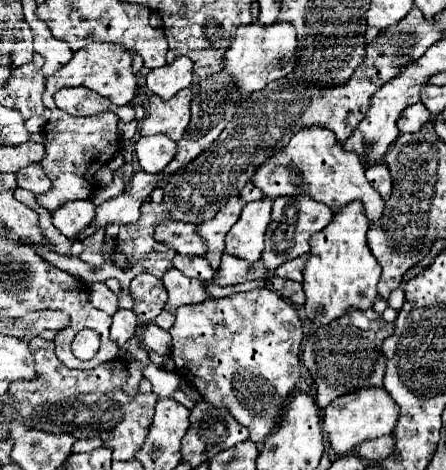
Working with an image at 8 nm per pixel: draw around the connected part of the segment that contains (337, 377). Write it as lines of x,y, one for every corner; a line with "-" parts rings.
372,317
368,329
358,329
350,321
332,321
330,325
318,327
318,331
308,339
302,351
302,361
316,383
316,405
324,409
336,397
364,389
382,387
382,377
386,369
386,357
382,353
382,343
394,333
394,323
386,323
382,317

